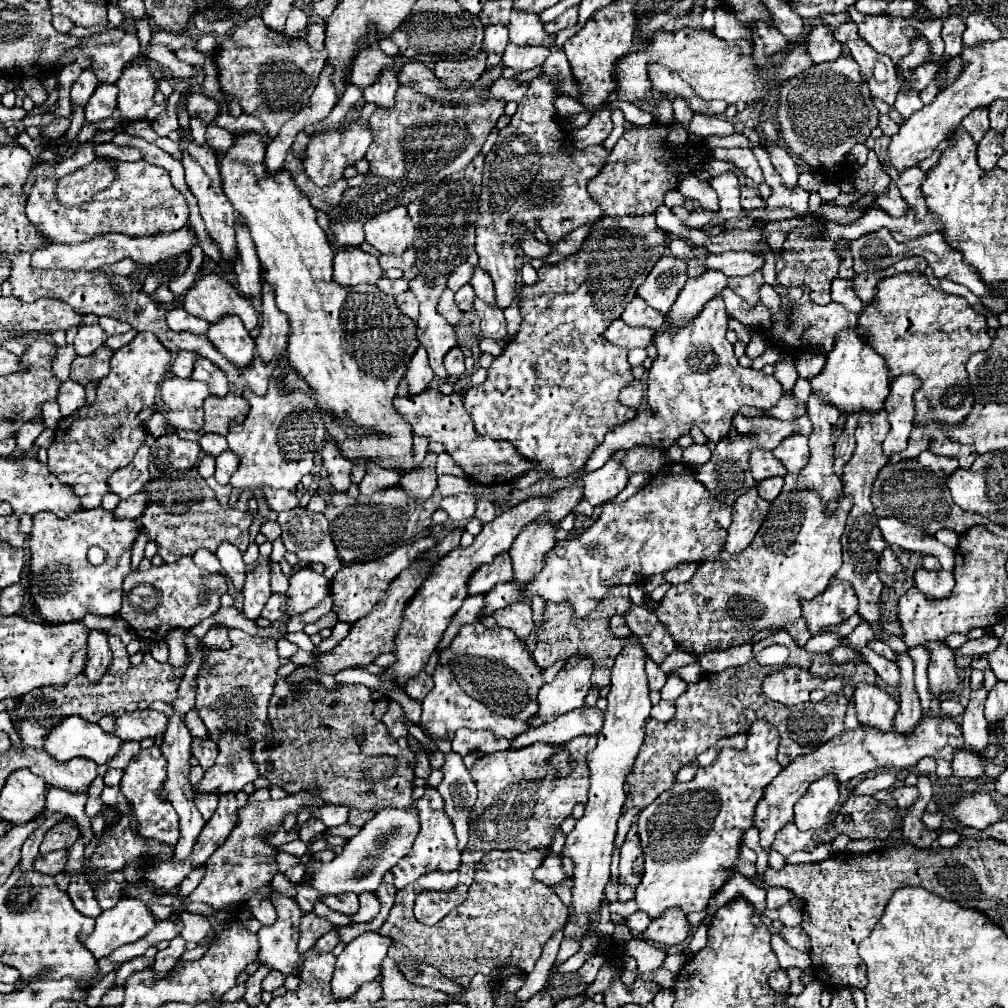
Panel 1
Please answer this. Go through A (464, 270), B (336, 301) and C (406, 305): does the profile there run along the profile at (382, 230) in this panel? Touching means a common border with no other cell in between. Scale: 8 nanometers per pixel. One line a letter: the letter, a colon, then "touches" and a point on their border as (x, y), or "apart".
A: apart
B: apart
C: apart

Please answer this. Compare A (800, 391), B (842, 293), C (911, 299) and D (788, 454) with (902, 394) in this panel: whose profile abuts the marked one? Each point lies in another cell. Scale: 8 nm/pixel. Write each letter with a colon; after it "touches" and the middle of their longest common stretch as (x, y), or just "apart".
A: apart
B: apart
C: touches (914, 392)
D: apart

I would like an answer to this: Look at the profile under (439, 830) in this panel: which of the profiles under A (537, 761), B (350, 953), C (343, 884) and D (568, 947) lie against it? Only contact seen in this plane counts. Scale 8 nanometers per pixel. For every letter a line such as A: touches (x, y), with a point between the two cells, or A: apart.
A: touches (460, 860)
B: apart
C: touches (415, 836)
D: apart

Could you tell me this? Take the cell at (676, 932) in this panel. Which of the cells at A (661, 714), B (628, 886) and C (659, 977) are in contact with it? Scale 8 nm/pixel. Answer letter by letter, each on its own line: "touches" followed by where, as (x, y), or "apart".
A: apart
B: apart
C: apart

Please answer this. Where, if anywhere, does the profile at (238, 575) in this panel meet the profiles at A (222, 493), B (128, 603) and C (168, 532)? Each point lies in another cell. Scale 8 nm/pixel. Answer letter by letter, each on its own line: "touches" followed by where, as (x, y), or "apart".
A: apart
B: touches (227, 578)
C: touches (231, 543)

